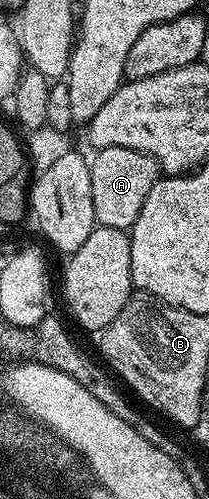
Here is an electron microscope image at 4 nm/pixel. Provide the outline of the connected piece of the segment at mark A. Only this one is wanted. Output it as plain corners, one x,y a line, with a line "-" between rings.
115,146
97,151
93,156
95,158
91,157
89,163
95,223
99,226
129,231
140,216
140,208
144,208
144,200
148,200
148,192
152,192
152,188
158,183
160,177
158,161
136,148

